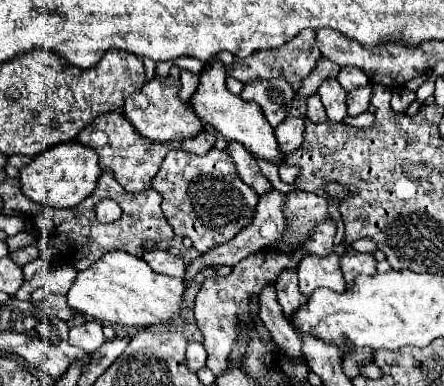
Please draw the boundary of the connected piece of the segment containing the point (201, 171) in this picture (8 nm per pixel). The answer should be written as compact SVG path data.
M216 148L208 150L204 156L184 150L168 152L152 186L162 194L162 212L176 236L190 238L198 254L230 242L252 222L258 202L258 194L238 178L230 156Z

